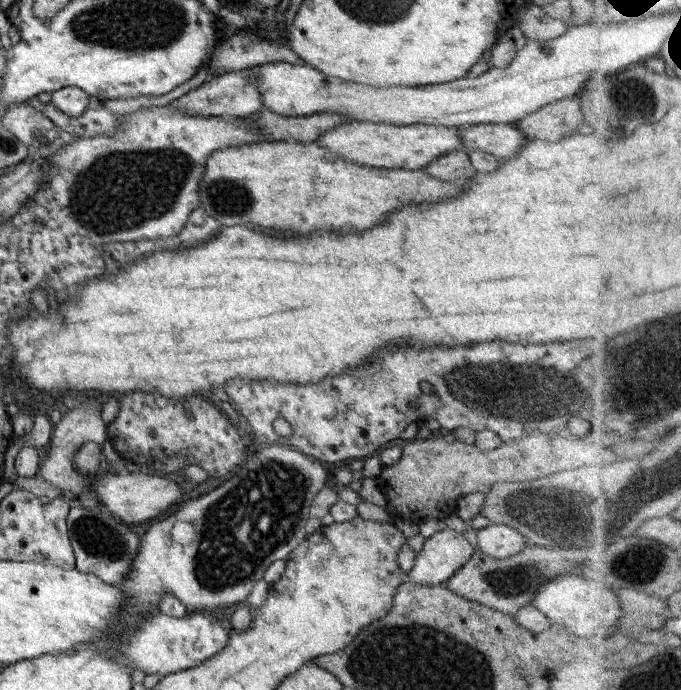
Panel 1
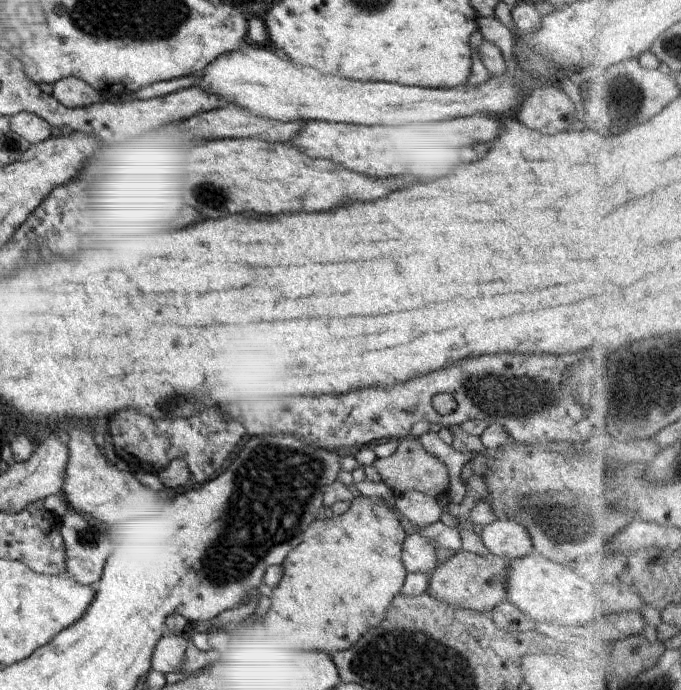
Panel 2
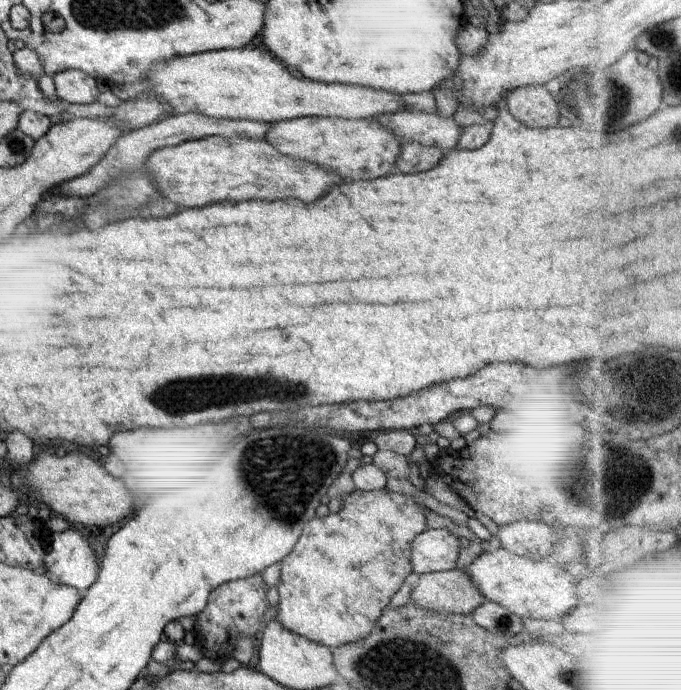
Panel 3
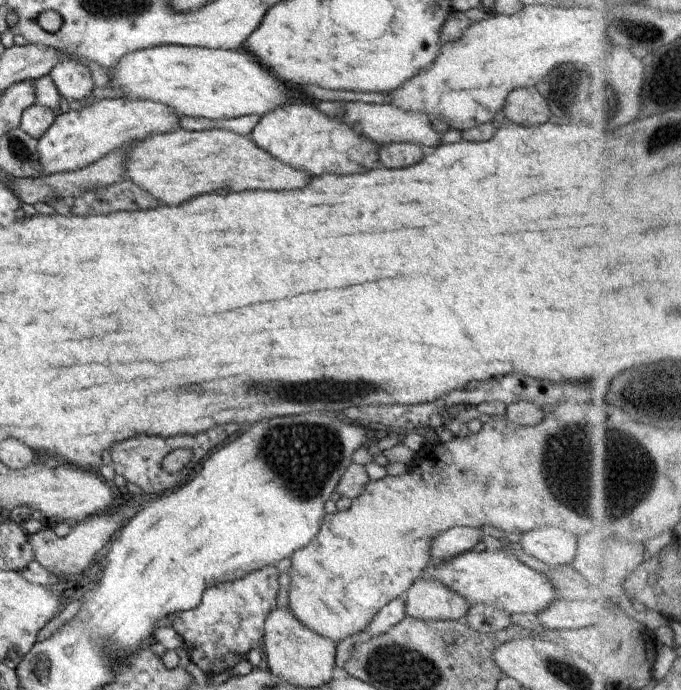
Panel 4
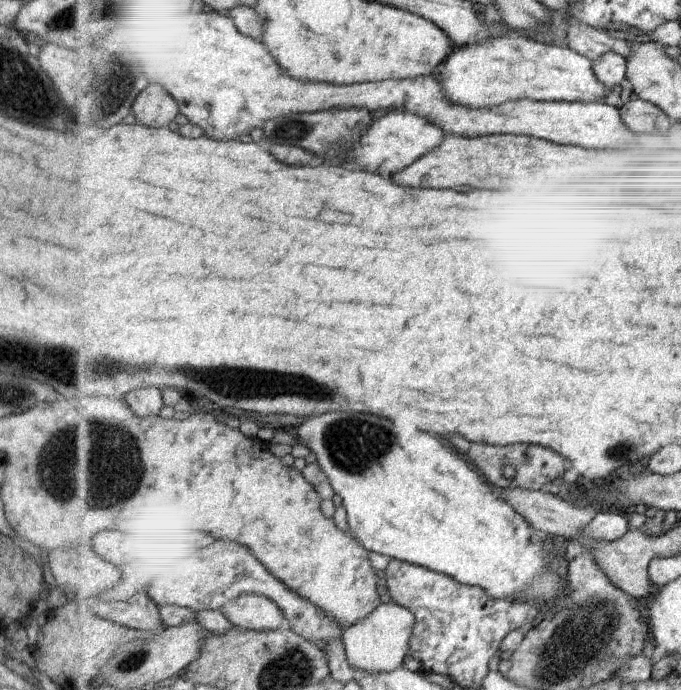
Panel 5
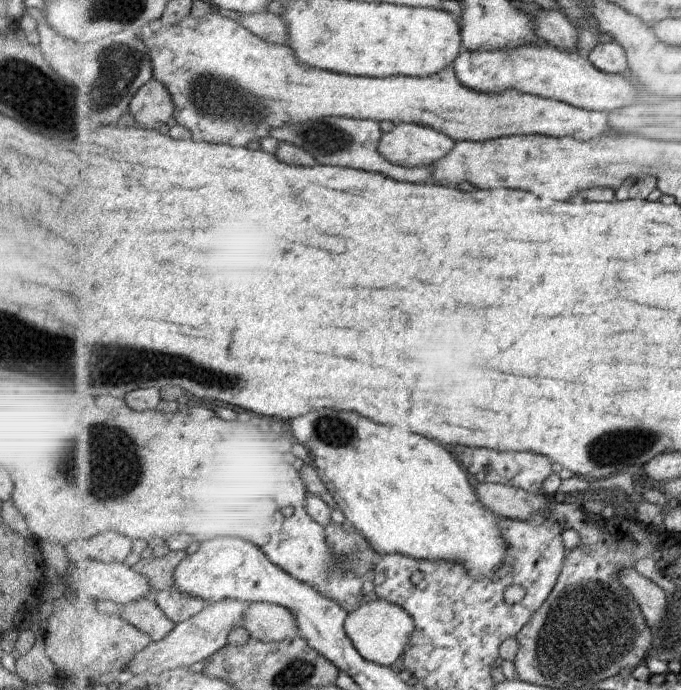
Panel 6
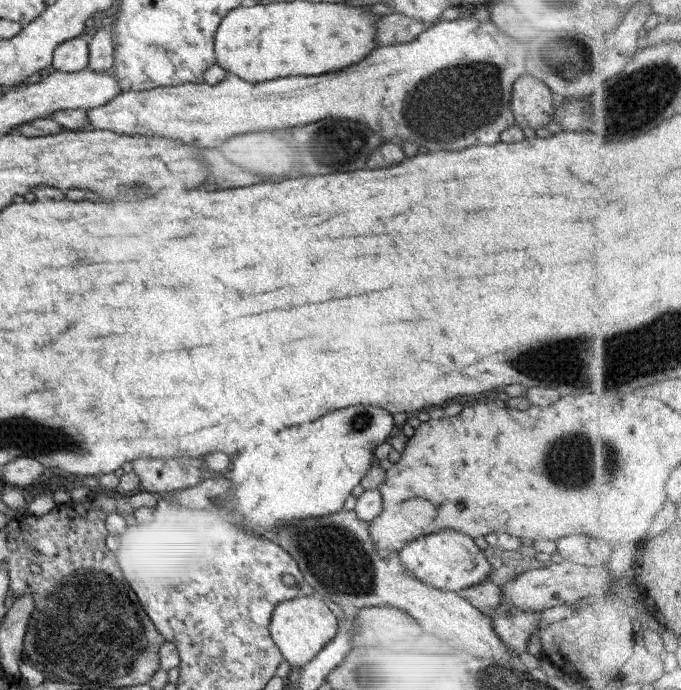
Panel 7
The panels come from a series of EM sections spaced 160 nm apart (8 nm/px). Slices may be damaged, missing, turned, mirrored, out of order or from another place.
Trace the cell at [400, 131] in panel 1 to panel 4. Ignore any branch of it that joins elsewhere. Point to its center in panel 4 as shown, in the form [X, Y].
[298, 135]

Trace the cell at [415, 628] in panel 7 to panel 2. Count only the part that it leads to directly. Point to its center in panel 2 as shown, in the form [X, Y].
[470, 582]

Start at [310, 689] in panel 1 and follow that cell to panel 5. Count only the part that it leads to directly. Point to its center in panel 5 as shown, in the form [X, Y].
[377, 644]

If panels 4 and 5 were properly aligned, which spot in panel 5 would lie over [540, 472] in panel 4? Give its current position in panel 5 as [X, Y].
[140, 472]

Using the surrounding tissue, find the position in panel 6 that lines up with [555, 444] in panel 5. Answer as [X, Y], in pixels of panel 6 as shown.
[555, 444]

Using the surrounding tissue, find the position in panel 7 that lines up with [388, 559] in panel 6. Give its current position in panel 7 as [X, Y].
[292, 559]

